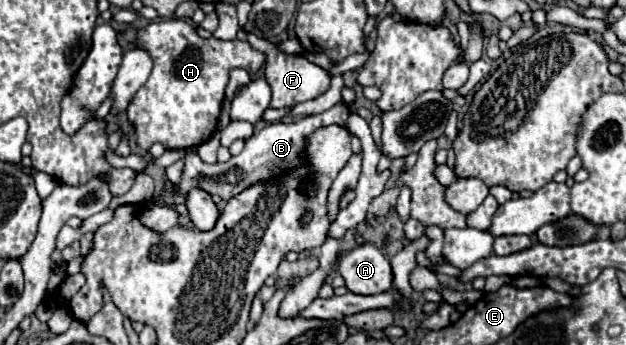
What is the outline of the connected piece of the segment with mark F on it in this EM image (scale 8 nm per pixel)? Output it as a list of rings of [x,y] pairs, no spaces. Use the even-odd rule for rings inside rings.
[[[246,34],[246,36],[248,36],[248,42],[252,46],[256,46],[256,50],[264,50],[264,54],[266,54],[264,76],[266,76],[270,88],[272,88],[270,108],[292,108],[294,104],[304,102],[304,100],[312,100],[312,98],[316,98],[316,96],[320,96],[322,92],[328,90],[330,76],[328,76],[328,72],[324,68],[308,62],[300,54],[294,54],[294,56],[282,54],[280,50],[276,50],[276,46],[272,42],[262,40],[262,38],[256,38],[254,34]]]

